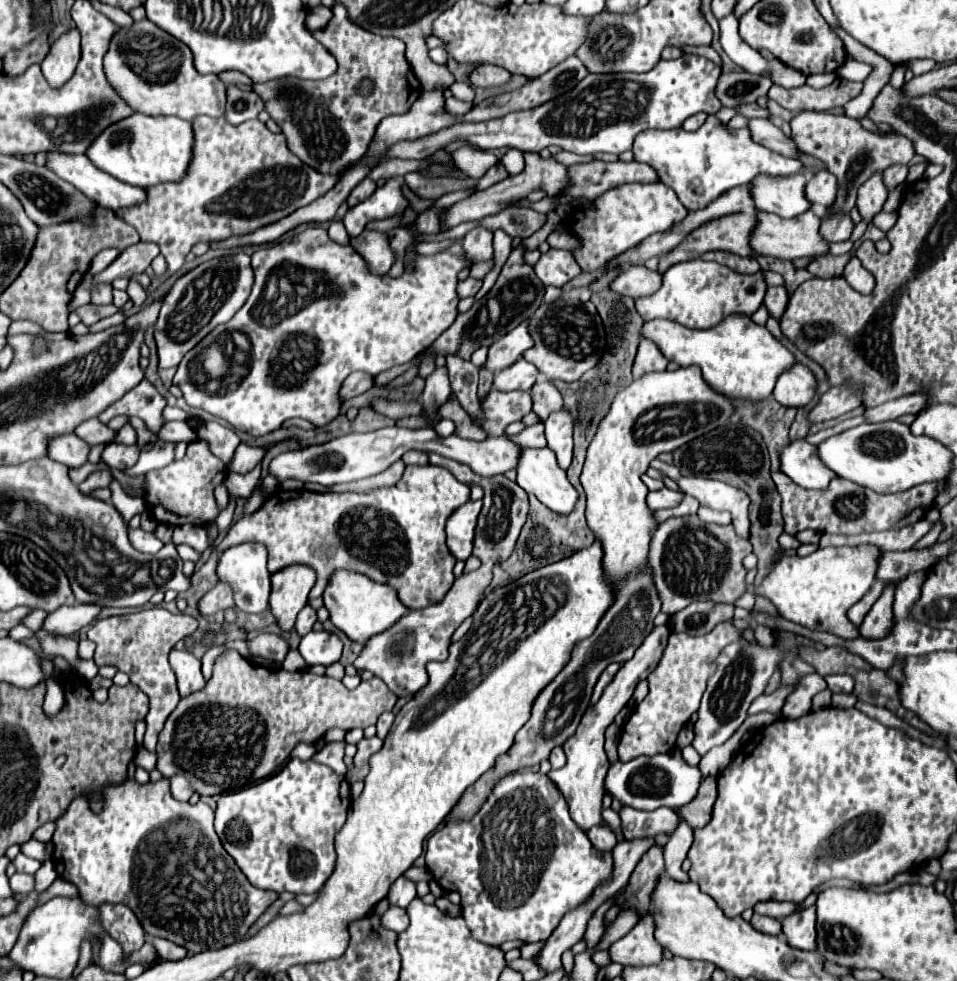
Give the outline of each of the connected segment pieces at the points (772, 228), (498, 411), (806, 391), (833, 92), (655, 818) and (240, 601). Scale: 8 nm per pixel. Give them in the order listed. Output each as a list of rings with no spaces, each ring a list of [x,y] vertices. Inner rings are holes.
[[[756,209],[756,227],[750,235],[750,247],[758,255],[772,255],[778,259],[798,259],[798,257],[812,257],[812,255],[826,255],[828,243],[820,235],[820,219],[812,213],[812,209],[804,211],[798,217],[782,219],[774,213],[764,213]]]
[[[490,389],[484,401],[480,401],[480,409],[482,419],[472,419],[472,423],[478,425],[488,437],[500,437],[510,423],[520,421],[524,415],[530,413],[532,401],[530,393],[498,393],[496,389]]]
[[[796,363],[778,377],[772,397],[784,407],[802,407],[814,397],[814,391],[816,391],[814,375],[810,373],[810,369]]]
[[[838,77],[832,85],[824,89],[812,89],[808,85],[784,89],[784,87],[772,85],[772,89],[768,91],[768,97],[778,101],[784,109],[790,109],[790,111],[804,111],[804,109],[828,111],[832,107],[846,105],[850,99],[860,95],[860,91],[862,91],[862,83],[854,83]]]
[[[624,807],[620,811],[624,837],[628,841],[632,839],[648,839],[656,835],[672,835],[680,823],[680,817],[674,809],[656,809],[656,811],[638,811]]]
[[[240,543],[236,547],[226,549],[216,565],[216,575],[220,581],[228,583],[234,591],[234,605],[246,613],[262,613],[268,609],[270,595],[270,573],[266,569],[268,549],[262,543]]]

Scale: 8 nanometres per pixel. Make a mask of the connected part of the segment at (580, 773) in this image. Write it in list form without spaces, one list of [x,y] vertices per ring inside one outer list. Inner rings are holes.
[[[662,625],[662,627],[654,627],[652,633],[646,637],[646,641],[638,647],[638,651],[634,653],[634,657],[630,661],[626,661],[616,677],[612,679],[612,683],[604,689],[600,701],[588,709],[576,729],[576,733],[566,739],[564,743],[564,753],[566,753],[566,765],[558,771],[550,771],[548,777],[558,785],[558,789],[562,791],[562,795],[566,797],[566,803],[570,807],[570,817],[572,821],[588,831],[596,825],[602,825],[602,797],[604,797],[604,777],[606,771],[610,767],[610,761],[604,753],[604,731],[606,727],[614,721],[614,717],[620,713],[620,709],[628,703],[628,699],[632,697],[636,685],[646,679],[660,663],[664,649],[668,645],[668,637],[670,637],[670,627]]]

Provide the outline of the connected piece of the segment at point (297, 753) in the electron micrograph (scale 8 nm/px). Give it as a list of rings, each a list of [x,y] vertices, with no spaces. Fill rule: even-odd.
[[[299,743],[291,752],[291,757],[298,757],[300,760],[306,761],[311,759],[316,753],[316,749],[313,745],[306,743]]]

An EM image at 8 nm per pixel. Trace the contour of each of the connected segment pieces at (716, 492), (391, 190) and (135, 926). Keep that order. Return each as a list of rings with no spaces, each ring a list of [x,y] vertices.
[[[682,477],[676,483],[686,495],[696,497],[702,507],[716,511],[730,511],[736,533],[742,539],[750,537],[750,519],[748,519],[750,497],[742,489],[736,489],[722,481],[700,479],[700,477]]]
[[[394,177],[378,187],[366,201],[358,203],[344,215],[344,225],[350,237],[356,237],[364,231],[366,223],[374,219],[388,219],[396,213],[402,213],[408,207],[408,201],[402,195],[402,177]]]
[[[102,903],[98,905],[98,913],[102,929],[122,945],[126,957],[144,945],[146,933],[134,913],[130,913],[130,907]]]

